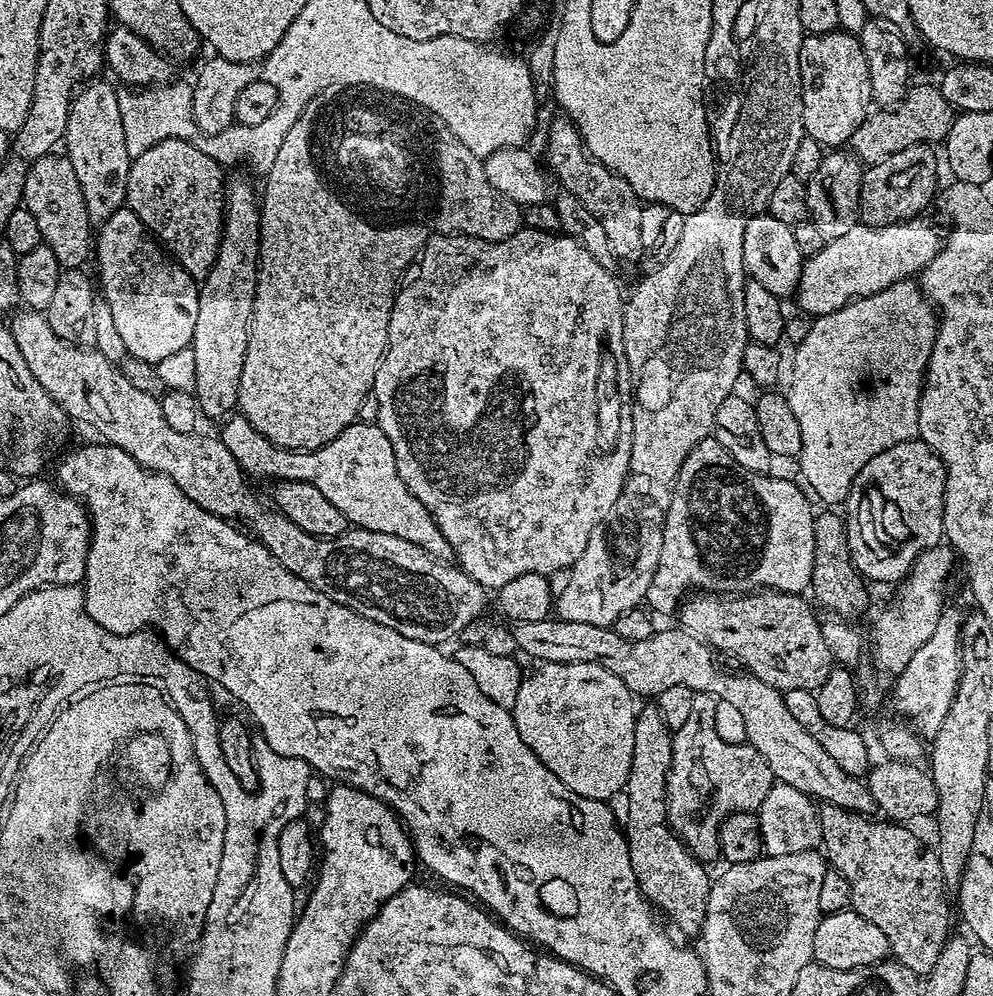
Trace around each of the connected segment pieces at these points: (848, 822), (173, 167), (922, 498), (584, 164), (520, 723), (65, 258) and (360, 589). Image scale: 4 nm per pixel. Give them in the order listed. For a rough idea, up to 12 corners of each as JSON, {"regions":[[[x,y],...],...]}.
{"regions":[[[820,804],[820,843],[917,977],[952,928],[939,855],[887,819]],[[192,140],[135,157],[127,207],[197,282],[224,233],[225,169]],[[919,438],[874,454],[842,505],[865,581],[944,540],[946,470]],[[548,124],[546,168],[602,224],[617,261],[640,260],[642,201],[584,149]],[[590,662],[540,664],[510,709],[582,798],[624,791],[634,694]],[[64,154],[33,162],[23,207],[61,269],[84,268],[94,232]],[[45,313],[10,327],[73,421],[260,541],[334,602],[444,646],[482,585],[394,534],[318,538],[252,493],[219,435]]]}

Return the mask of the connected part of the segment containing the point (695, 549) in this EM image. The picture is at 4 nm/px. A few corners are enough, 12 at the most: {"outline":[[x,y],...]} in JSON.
{"outline":[[698,442],[653,613],[692,590],[809,591],[813,501]]}

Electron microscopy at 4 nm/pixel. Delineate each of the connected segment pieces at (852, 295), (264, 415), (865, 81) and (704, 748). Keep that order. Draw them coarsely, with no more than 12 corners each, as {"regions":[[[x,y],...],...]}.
{"regions":[[[924,218],[857,222],[803,261],[812,318],[924,271],[942,236]],[[297,121],[263,177],[239,415],[357,423],[424,243],[329,195]],[[805,35],[804,134],[844,146],[873,103],[859,35]],[[697,692],[675,729],[668,824],[701,862],[720,824],[759,809],[774,777],[716,729]]]}

